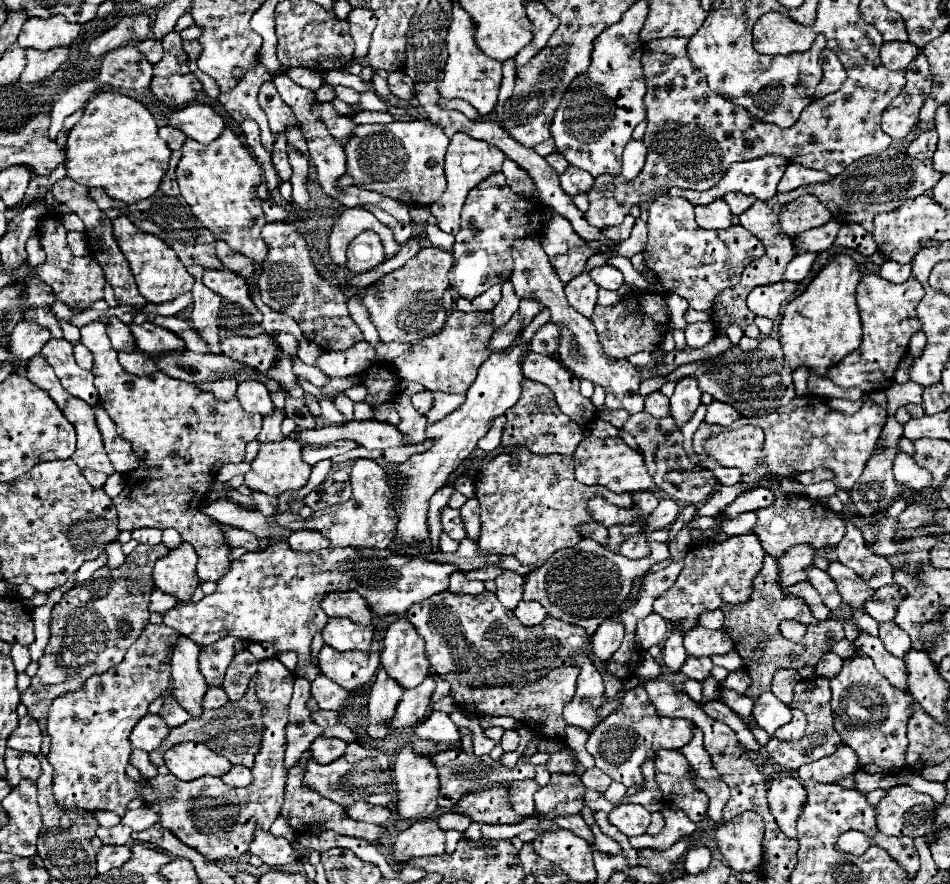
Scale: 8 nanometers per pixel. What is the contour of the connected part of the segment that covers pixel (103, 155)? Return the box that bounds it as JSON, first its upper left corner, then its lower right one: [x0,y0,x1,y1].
[65,92,171,204]

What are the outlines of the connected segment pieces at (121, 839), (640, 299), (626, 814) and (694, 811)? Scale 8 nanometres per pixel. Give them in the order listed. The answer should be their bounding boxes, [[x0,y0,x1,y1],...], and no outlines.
[[97,824,131,846],[589,292,671,360],[609,804,651,836],[655,750,705,822]]

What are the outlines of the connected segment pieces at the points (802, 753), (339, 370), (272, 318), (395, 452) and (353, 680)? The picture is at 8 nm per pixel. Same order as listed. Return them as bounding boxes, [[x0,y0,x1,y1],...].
[[767,676,841,770],[317,342,375,378],[251,286,303,340],[383,438,431,464],[319,640,381,692]]

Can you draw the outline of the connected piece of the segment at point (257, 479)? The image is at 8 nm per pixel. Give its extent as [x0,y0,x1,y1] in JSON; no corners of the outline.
[245,438,311,496]

